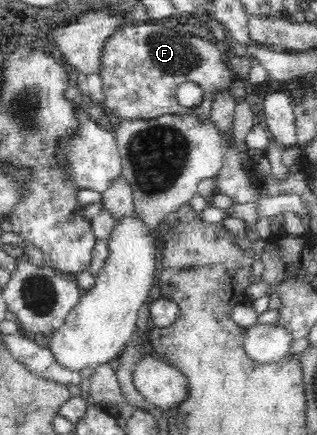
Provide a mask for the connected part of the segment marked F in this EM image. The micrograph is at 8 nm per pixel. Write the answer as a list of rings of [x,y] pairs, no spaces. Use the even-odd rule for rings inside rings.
[[[151,20],[128,26],[126,30],[114,34],[114,38],[110,38],[103,53],[104,58],[99,71],[103,81],[101,92],[105,95],[103,106],[109,115],[118,120],[150,120],[164,115],[192,115],[200,123],[211,122],[213,104],[217,101],[218,94],[228,93],[231,96],[234,79],[238,78],[222,43],[215,38],[206,40],[202,36],[193,36],[176,28],[165,28],[162,24]],[[186,82],[196,82],[202,87],[204,93],[202,104],[194,108],[186,108],[178,104],[176,90],[180,84]]]

